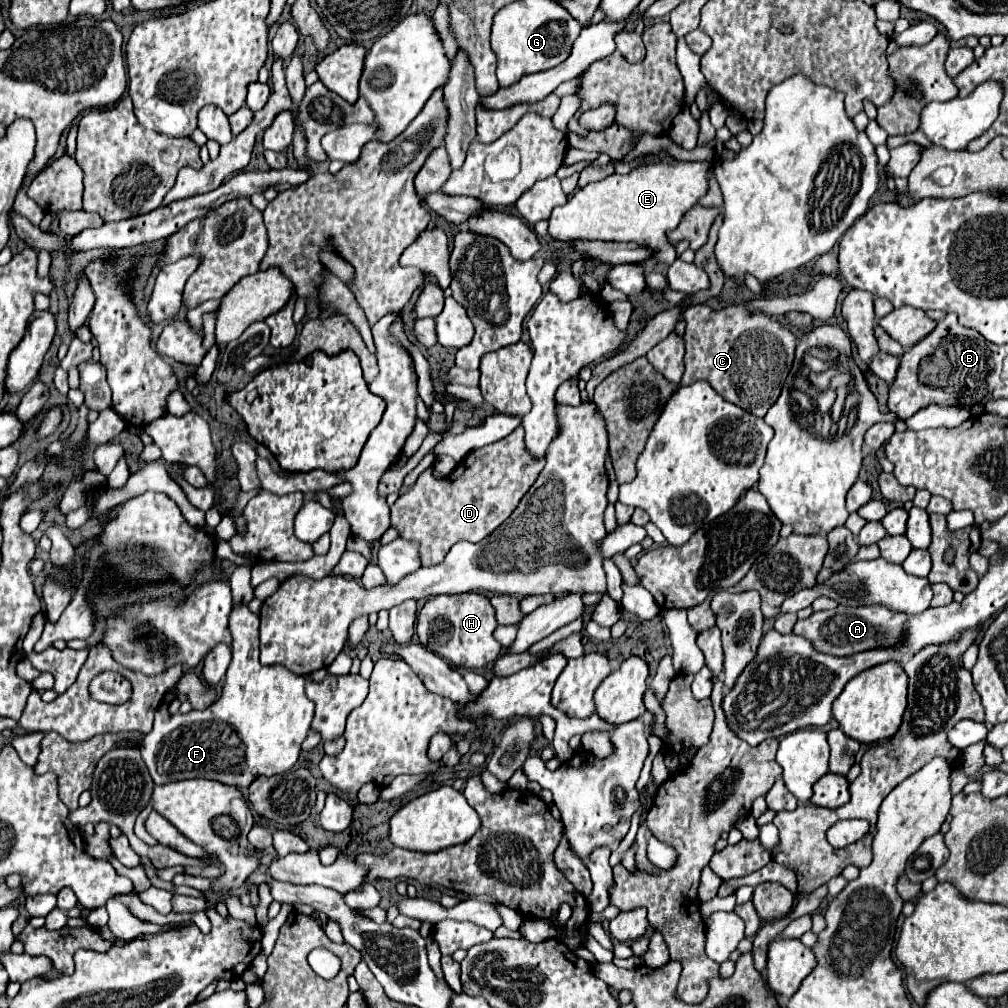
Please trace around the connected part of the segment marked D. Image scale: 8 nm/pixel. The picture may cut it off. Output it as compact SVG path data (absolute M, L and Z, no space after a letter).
M519 426L507 438L469 452L469 456L463 458L445 480L437 480L431 474L431 470L421 474L415 486L391 506L391 526L399 530L399 536L421 542L423 566L441 564L445 560L445 554L451 550L455 542L461 542L461 540L481 542L485 536L489 536L497 526L501 526L511 516L511 512L517 508L521 498L529 492L529 488L535 484L537 476L541 474L545 466L545 456L533 458L529 450L525 448L523 438L525 438L525 430Z

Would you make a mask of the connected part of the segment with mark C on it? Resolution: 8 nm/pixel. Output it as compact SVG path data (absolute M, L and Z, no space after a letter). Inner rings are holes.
M693 304L683 312L683 318L687 322L687 352L681 386L705 378L719 396L763 418L781 394L793 364L797 338L767 314L751 312L745 306L713 310L707 304Z

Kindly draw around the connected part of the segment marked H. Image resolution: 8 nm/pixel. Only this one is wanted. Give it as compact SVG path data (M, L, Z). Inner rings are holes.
M475 592L429 598L425 602L423 610L419 612L419 620L417 620L417 634L419 634L421 642L427 648L433 648L433 652L437 652L441 658L449 660L455 668L467 668L467 670L479 670L497 660L497 656L501 654L501 644L493 638L495 628L497 628L497 620L495 620L493 606L489 604L489 600L485 596L475 594Z

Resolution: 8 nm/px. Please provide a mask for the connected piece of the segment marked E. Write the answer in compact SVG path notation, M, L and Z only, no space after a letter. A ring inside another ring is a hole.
M661 152L645 156L647 162L627 176L613 174L605 180L591 182L579 188L565 206L557 206L549 218L549 238L557 242L571 240L613 240L613 242L637 242L653 244L653 256L657 262L673 264L677 258L675 246L669 244L665 230L677 228L683 214L697 204L707 192L707 174L711 162L677 162L669 154Z

